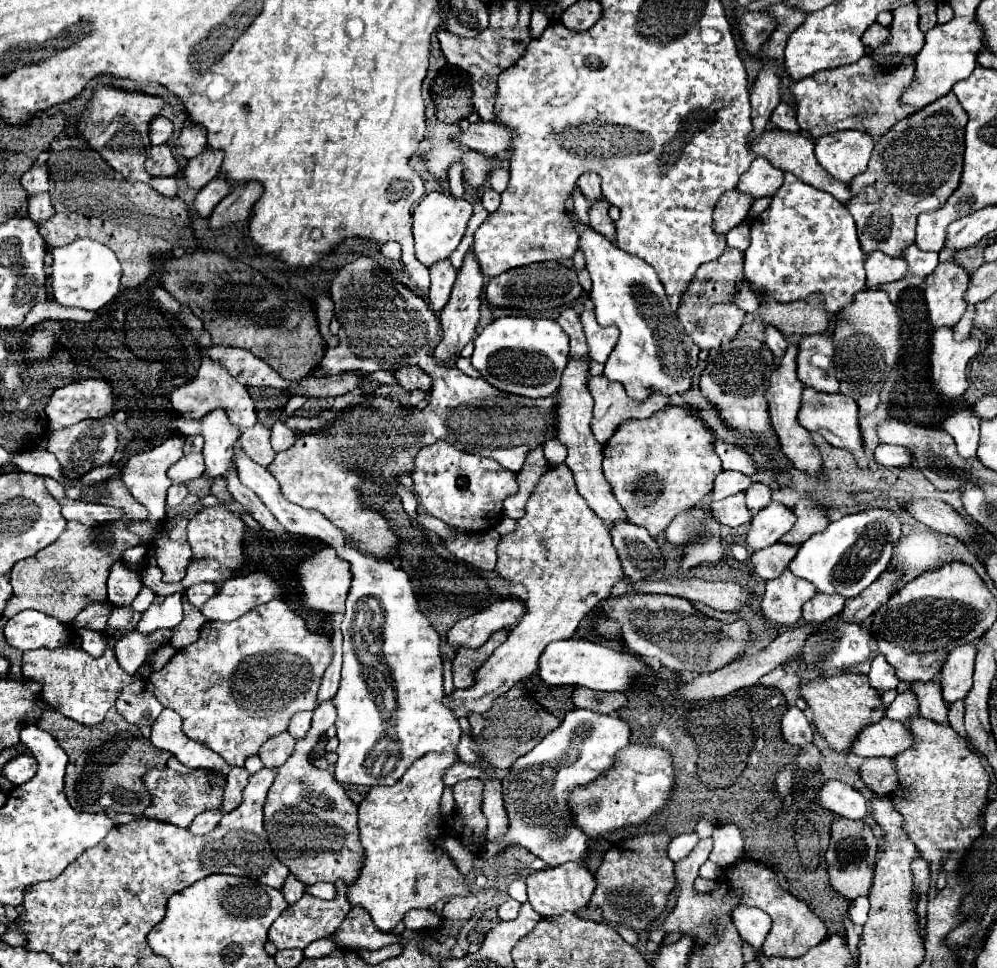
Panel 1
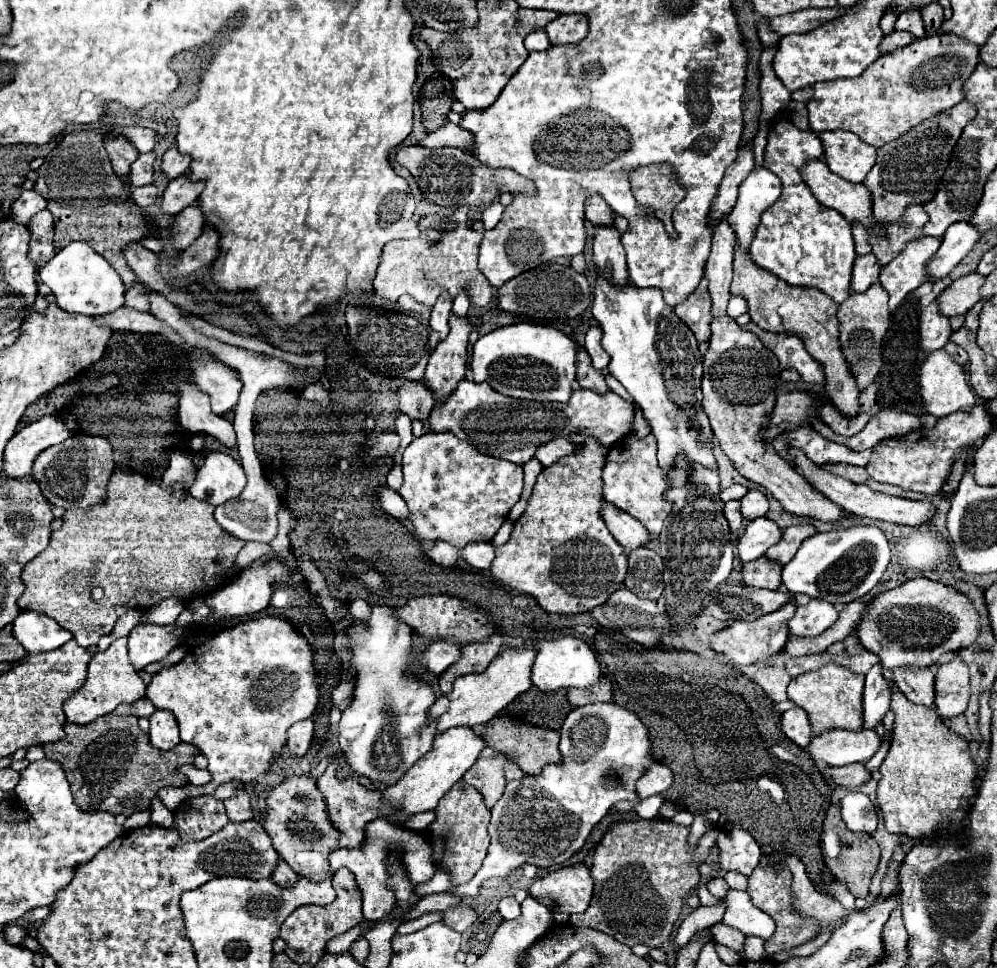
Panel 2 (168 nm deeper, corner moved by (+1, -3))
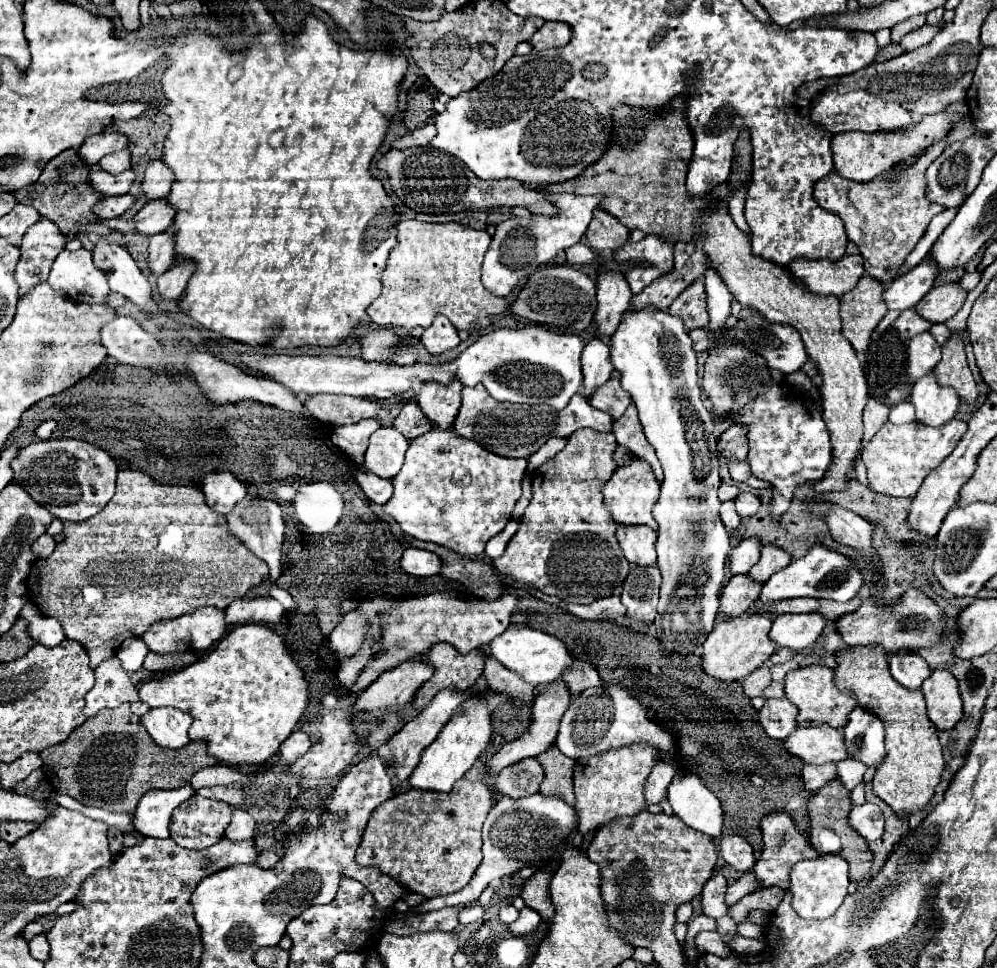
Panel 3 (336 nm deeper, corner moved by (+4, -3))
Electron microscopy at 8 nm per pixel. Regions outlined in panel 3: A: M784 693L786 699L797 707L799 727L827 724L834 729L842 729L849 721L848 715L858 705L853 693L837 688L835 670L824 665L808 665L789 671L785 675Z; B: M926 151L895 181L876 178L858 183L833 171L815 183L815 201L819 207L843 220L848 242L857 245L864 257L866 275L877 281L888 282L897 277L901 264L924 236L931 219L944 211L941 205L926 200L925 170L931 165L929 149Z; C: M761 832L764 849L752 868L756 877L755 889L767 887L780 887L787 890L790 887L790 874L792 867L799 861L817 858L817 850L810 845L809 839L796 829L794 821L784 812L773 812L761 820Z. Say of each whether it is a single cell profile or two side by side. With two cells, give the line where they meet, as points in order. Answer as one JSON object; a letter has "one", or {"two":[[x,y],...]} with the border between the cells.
{"A":"one","B":"one","C":"one"}

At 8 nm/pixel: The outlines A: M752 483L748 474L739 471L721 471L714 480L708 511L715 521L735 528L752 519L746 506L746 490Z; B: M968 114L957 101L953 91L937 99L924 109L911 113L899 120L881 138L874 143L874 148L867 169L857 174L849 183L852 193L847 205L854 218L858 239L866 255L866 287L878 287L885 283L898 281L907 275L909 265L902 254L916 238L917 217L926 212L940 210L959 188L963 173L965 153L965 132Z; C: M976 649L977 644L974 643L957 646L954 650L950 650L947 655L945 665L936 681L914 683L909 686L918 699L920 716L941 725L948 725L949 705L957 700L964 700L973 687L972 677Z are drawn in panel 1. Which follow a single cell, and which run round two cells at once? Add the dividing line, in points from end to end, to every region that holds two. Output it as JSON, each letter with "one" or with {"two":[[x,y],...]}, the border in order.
{"A":{"two":[[744,493],[737,491],[718,502],[713,501],[711,503]]},"B":{"two":[[865,254],[879,250],[888,255],[901,257]]},"C":{"two":[[938,678],[942,698],[948,705]]}}

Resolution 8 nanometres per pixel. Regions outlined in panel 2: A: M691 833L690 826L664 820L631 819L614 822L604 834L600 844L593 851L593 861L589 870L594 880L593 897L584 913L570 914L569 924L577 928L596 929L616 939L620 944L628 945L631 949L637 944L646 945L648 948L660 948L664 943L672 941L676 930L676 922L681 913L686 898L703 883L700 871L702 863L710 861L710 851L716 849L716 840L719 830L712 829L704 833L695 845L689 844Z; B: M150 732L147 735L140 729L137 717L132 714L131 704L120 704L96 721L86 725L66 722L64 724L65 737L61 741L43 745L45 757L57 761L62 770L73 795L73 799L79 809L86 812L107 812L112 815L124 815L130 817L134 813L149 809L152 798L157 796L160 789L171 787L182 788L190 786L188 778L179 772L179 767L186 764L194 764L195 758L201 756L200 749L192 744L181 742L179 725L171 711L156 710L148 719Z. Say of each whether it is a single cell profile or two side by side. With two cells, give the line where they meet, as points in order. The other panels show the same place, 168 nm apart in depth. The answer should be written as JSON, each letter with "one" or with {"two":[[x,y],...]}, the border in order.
{"A":"one","B":{"two":[[149,734],[150,742],[156,748],[162,750],[168,750],[178,742],[181,742]]}}

